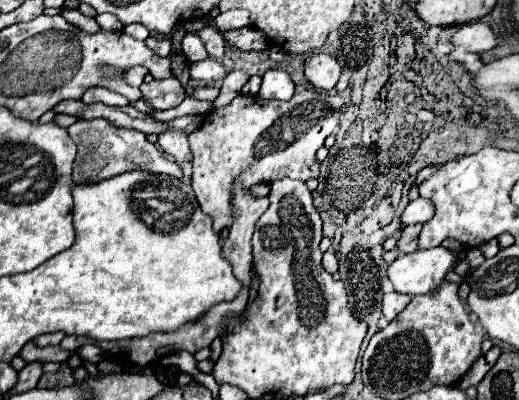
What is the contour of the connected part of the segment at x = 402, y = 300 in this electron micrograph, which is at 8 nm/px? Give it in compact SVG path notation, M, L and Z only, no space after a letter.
M391 291L391 293L385 293L383 297L383 315L391 321L395 319L405 307L407 303L411 301L411 295L401 295L397 291Z

